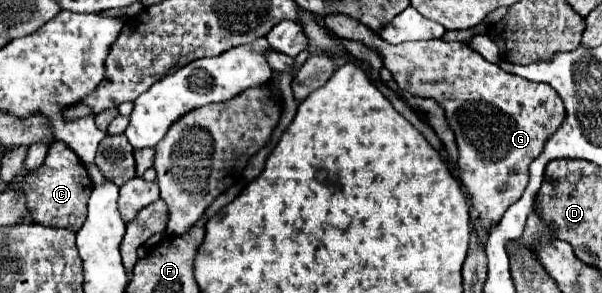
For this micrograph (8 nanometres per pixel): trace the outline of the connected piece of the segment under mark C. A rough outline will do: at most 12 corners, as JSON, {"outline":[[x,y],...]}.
{"outline":[[60,140],[20,182],[34,222],[78,232],[94,184]]}

